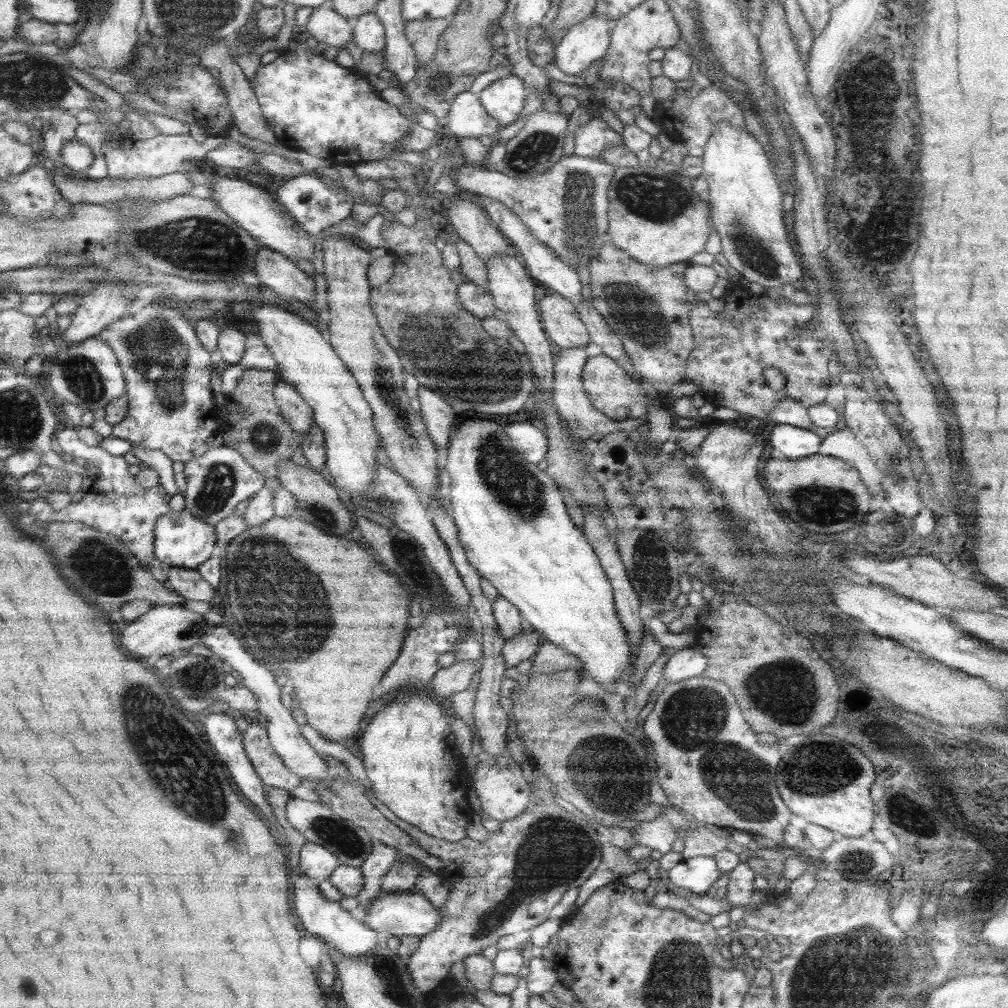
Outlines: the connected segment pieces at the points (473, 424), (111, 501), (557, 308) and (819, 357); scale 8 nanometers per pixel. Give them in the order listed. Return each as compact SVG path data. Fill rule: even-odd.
M468 420L468 422L462 422L456 426L446 449L444 469L448 472L447 476L451 482L450 495L447 496L450 500L451 517L454 519L456 529L458 529L459 541L464 548L468 562L476 568L482 578L490 581L500 596L516 606L522 618L534 627L534 631L542 634L545 641L564 648L568 654L574 654L582 664L583 670L581 672L585 674L585 677L596 681L599 685L602 684L606 690L616 691L618 686L623 685L629 694L631 692L630 674L633 670L633 667L630 667L630 663L628 663L630 662L630 641L628 641L626 628L624 628L620 617L618 617L618 611L614 607L612 585L604 573L594 548L568 514L562 492L556 485L556 481L552 481L552 477L545 470L538 468L538 465L528 462L521 454L518 454L506 436L506 428L502 428L490 420Z
M61 427L56 438L64 454L73 456L76 461L96 465L97 476L79 502L72 501L60 511L54 510L44 498L36 497L30 500L28 518L34 518L38 523L80 522L104 534L116 536L122 539L126 548L130 549L146 569L149 569L149 563L154 559L154 523L170 511L168 502L171 496L160 484L148 489L138 485L135 476L128 471L129 464L123 456L112 456L100 445L88 446L78 437L76 428Z
M560 294L546 296L540 302L540 319L548 341L562 350L586 347L591 342L576 307Z
M732 284L724 301L722 312L710 311L704 302L698 302L689 311L695 346L686 360L685 381L696 383L706 402L724 407L739 415L770 420L769 413L782 399L800 402L806 409L824 403L830 390L828 362L832 350L810 331L809 325L817 308L806 290L797 290L794 296L772 300L768 295L756 296L750 290ZM798 326L806 331L796 332ZM766 368L778 368L786 374L784 389L774 391L764 379Z

